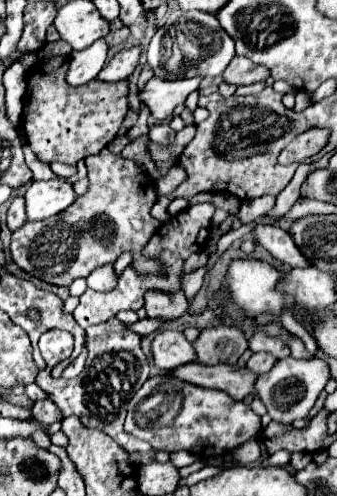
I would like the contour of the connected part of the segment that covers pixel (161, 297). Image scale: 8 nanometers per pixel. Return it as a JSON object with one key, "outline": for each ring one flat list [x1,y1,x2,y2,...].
{"outline":[[148,290,144,296,144,308,146,308,146,314,152,318,174,320,184,314,184,310,188,308,188,300,182,290,178,292]]}

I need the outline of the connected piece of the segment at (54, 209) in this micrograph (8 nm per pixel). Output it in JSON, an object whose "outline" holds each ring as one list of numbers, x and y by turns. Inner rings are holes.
{"outline":[[46,180,46,182,32,182,24,198,28,220,44,220,66,210,70,202,74,202,76,194,70,182]]}

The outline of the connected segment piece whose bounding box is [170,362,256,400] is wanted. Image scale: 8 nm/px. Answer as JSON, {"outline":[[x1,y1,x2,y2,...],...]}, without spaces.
{"outline":[[198,362,178,366,172,370,170,376,202,388,222,390,230,394,234,400,242,400,244,396,254,394,254,378,256,378,256,374,250,374,240,366,228,366,228,364,204,366]]}

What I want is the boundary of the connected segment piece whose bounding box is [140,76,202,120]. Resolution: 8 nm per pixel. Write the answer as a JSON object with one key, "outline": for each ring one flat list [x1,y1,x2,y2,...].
{"outline":[[194,76,194,78,186,78,186,80,164,80,164,78,150,78,148,84,144,86,140,100,148,104,152,116,156,120,164,120,172,116,172,110,178,104,184,104,184,100,188,98,190,92,198,90,202,78]]}

